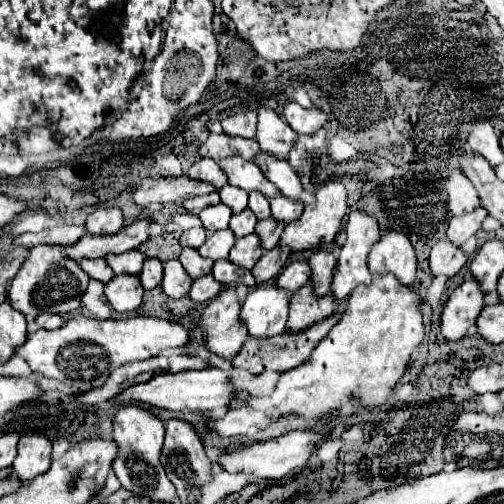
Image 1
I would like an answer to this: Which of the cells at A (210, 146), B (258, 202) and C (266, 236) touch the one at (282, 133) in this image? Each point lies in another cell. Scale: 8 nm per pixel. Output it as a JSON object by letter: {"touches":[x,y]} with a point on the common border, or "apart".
{"A":{"touches":[258,144]},"B":"apart","C":"apart"}

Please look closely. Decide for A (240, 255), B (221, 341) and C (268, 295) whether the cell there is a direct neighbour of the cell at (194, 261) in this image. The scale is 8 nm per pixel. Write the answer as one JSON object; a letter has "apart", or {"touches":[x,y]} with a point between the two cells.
{"A":"apart","B":"apart","C":"apart"}

